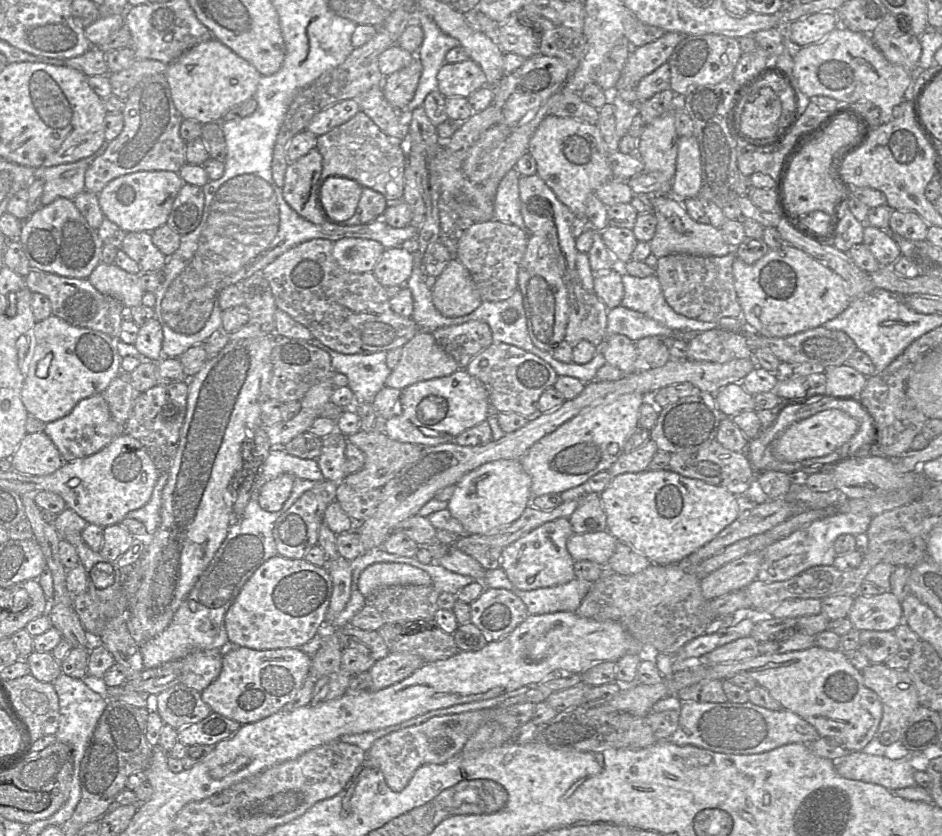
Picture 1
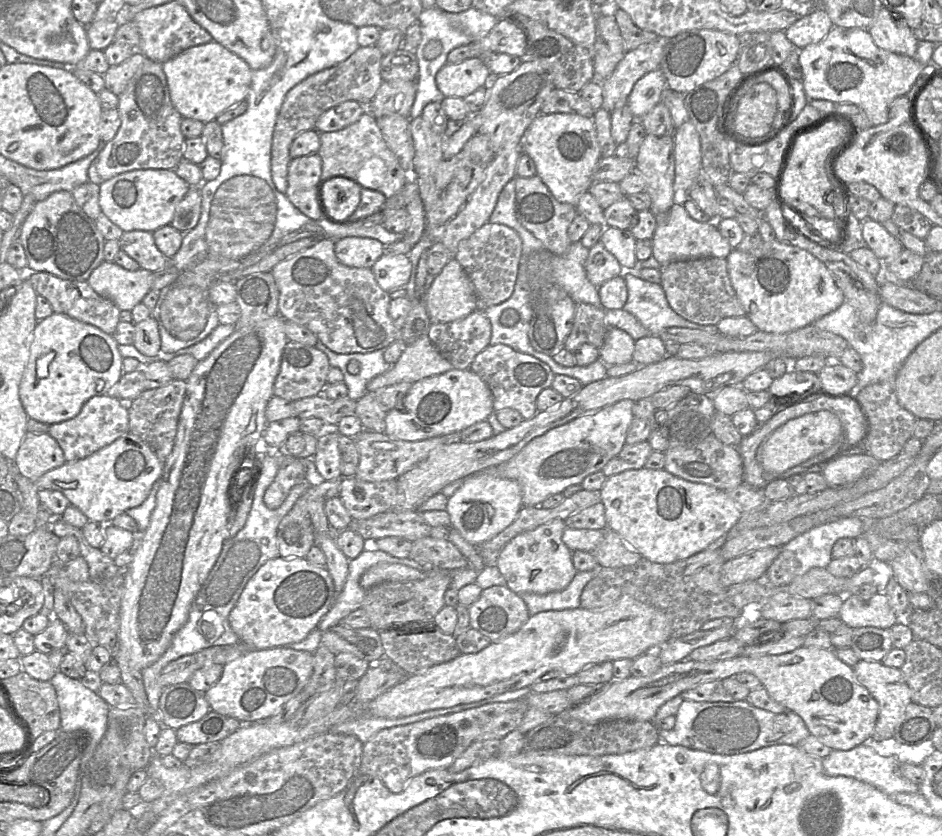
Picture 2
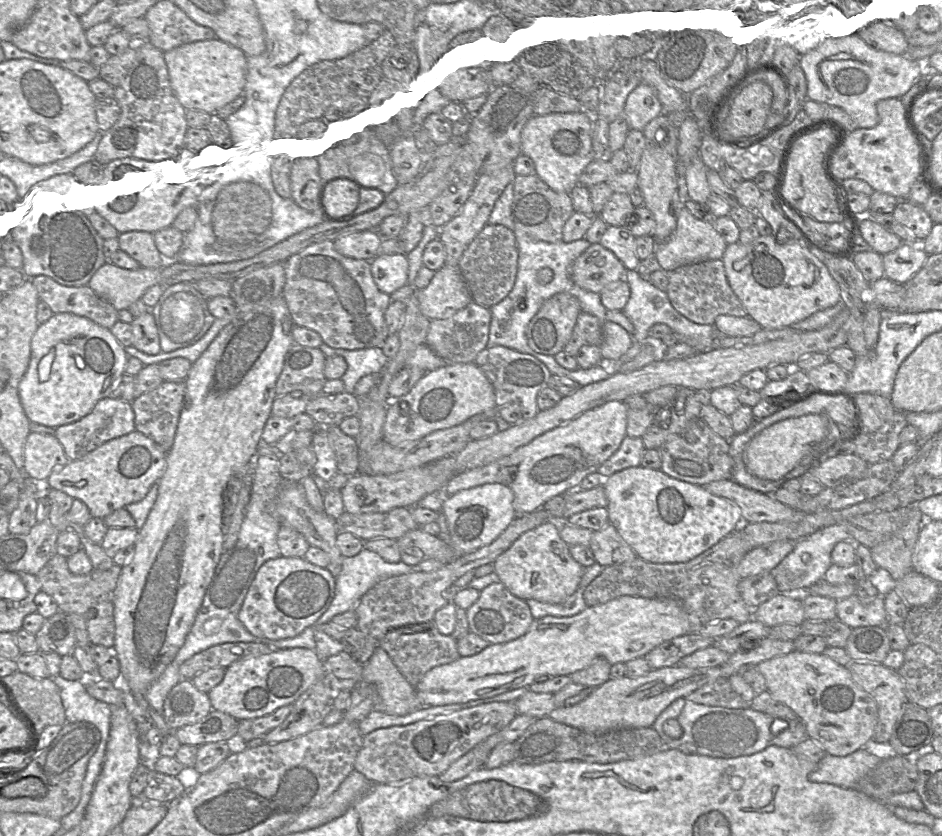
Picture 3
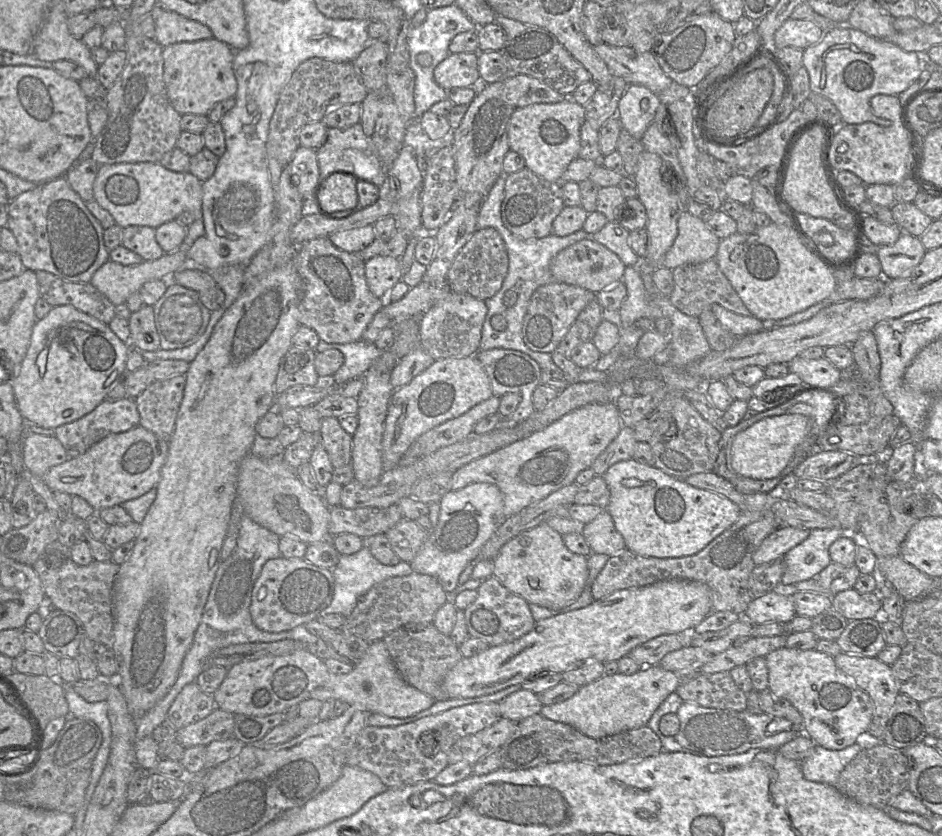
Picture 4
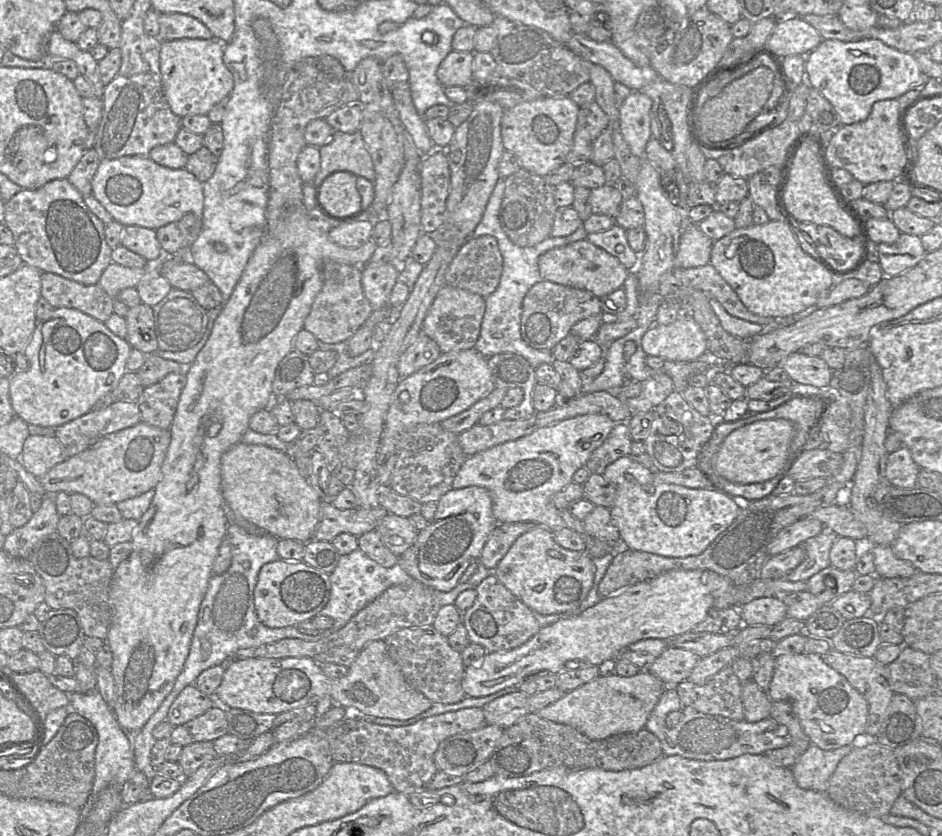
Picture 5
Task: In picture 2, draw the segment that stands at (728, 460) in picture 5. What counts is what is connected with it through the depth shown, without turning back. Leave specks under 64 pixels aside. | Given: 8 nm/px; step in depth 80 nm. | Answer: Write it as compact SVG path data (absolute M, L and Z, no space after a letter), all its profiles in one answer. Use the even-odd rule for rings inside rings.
M821 410L786 422L773 431L760 446L760 464L766 472L784 472L829 449L842 433L840 419Z

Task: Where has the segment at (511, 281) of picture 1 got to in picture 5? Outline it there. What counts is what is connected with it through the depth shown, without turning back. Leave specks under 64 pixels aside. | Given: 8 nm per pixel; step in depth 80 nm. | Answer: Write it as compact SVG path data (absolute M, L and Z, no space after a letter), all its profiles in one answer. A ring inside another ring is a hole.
M491 235L471 236L460 247L445 273L445 284L487 297L498 287L503 257Z

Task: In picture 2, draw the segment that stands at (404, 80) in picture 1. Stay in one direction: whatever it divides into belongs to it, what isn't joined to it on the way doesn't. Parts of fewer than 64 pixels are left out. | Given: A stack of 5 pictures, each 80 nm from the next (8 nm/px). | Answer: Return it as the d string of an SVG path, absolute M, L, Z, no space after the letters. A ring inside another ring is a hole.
M383 81L366 110L375 118L390 115L409 118L416 90L416 81Z

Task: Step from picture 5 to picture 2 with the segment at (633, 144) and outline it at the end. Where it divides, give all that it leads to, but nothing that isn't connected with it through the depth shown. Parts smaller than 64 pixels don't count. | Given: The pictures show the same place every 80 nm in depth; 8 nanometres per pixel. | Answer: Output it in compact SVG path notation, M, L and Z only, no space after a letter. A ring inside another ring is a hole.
M660 68L639 79L626 103L634 118L640 119L658 104L666 87L666 79Z

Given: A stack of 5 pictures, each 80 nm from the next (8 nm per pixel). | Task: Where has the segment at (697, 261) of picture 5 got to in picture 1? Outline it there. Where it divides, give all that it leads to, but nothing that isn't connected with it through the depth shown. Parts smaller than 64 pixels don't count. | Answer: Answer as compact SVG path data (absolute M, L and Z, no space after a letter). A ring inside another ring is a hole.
M670 194L652 195L652 204L657 225L649 244L655 257L660 258L675 253L722 257L735 249L726 242L721 229L709 223L701 224L693 220L678 198Z

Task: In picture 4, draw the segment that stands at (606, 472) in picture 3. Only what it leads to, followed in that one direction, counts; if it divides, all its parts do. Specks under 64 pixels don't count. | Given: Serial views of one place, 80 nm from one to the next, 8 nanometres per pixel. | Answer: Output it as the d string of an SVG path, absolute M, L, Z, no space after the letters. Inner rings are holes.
M622 426L617 437L595 459L590 468L595 475L602 476L615 463L633 459L636 443L633 428Z

